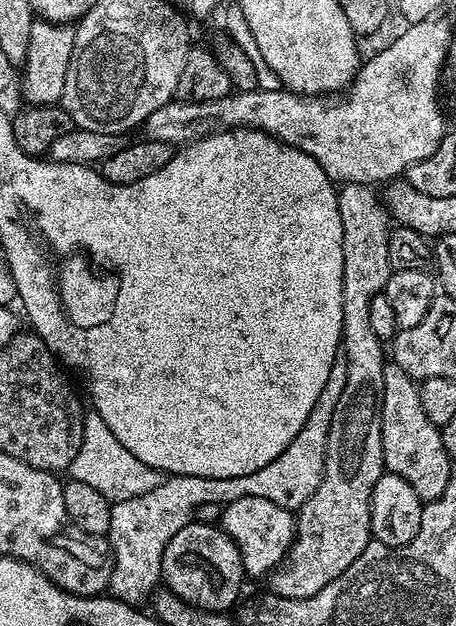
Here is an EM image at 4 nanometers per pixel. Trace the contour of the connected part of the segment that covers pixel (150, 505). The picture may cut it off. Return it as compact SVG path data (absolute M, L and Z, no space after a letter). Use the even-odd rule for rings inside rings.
M337 359L334 367L330 367L330 379L326 379L326 387L322 387L322 395L318 395L314 411L310 411L310 419L306 419L294 443L290 443L274 463L262 467L262 471L234 479L168 475L162 487L154 487L154 491L146 491L146 495L138 495L138 499L113 502L110 531L106 534L113 557L109 594L128 605L143 606L143 601L145 604L161 584L160 568L166 543L170 543L182 527L190 524L196 516L196 509L206 503L226 506L234 499L257 497L270 499L270 503L278 503L278 507L283 509L299 510L322 483L330 423L334 407L338 407L338 399L342 399L342 387L346 387L347 371L347 360Z

